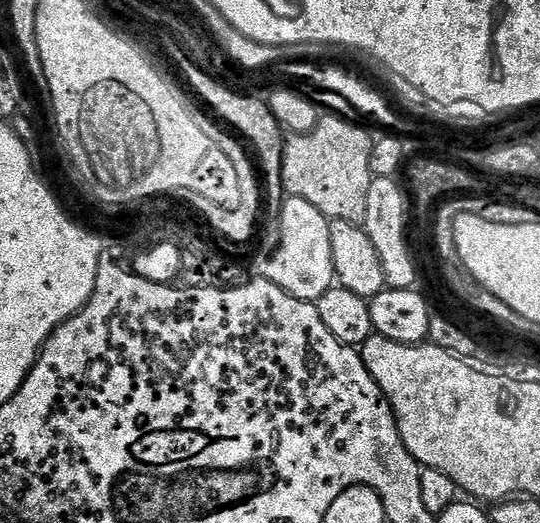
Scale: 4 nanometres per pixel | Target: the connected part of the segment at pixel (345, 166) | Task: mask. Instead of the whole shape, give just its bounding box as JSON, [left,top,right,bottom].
[283,116,372,225]

